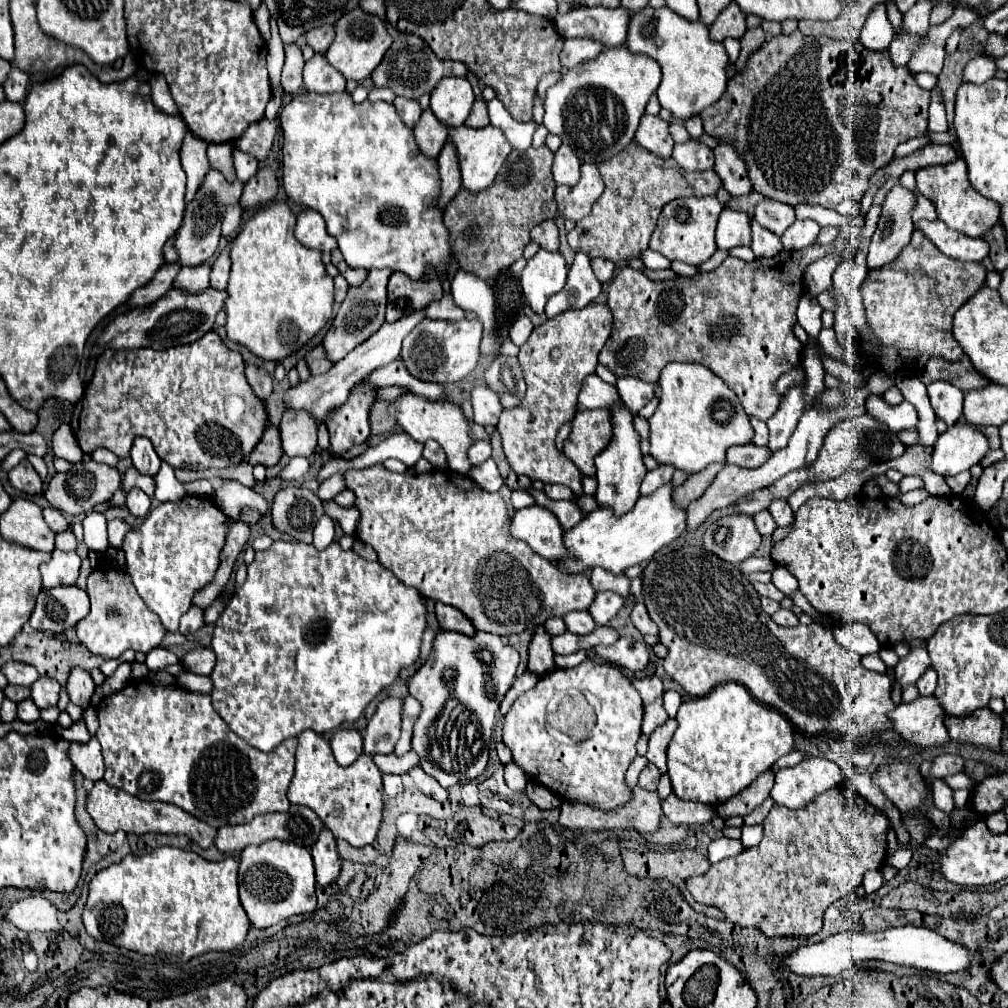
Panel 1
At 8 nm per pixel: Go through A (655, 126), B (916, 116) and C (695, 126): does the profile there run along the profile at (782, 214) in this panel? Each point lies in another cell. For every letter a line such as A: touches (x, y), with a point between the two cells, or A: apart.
A: apart
B: touches (779, 201)
C: apart

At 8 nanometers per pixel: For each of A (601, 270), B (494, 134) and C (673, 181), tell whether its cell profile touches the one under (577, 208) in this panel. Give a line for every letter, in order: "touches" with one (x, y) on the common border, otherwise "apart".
A: apart
B: apart
C: touches (599, 195)

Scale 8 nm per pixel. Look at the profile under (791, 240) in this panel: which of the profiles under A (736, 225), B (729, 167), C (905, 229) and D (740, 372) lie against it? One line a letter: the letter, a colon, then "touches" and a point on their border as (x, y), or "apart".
A: apart
B: apart
C: apart
D: touches (799, 249)

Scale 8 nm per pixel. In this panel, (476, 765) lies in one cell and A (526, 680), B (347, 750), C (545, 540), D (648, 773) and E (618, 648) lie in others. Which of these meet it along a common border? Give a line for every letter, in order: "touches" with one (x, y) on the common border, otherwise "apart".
A: touches (504, 696)
B: apart
C: apart
D: apart
E: apart

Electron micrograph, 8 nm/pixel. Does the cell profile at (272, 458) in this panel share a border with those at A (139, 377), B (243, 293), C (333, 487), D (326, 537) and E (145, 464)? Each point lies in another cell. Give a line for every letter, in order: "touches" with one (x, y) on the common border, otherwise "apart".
A: touches (258, 442)
B: apart
C: apart
D: apart
E: apart

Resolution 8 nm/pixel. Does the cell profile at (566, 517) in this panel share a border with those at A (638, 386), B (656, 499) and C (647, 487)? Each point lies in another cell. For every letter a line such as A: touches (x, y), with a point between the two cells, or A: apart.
A: apart
B: touches (576, 524)
C: apart

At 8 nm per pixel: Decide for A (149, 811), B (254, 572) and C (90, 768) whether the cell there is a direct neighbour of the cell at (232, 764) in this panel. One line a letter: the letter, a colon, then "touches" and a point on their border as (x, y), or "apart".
A: touches (162, 801)
B: touches (239, 735)
C: touches (102, 755)

